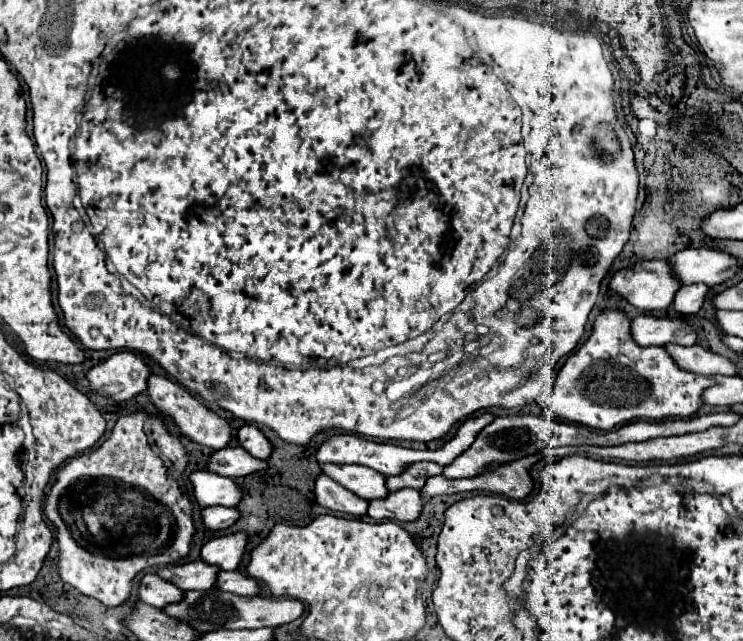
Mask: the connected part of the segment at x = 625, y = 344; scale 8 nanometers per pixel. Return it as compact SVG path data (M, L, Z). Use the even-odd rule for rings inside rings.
M606 309L596 317L590 339L572 355L568 355L564 367L556 375L554 391L544 405L560 419L608 431L616 425L624 425L636 419L692 417L704 405L702 393L712 385L716 385L714 379L678 367L678 363L668 355L666 347L640 347L638 343L634 343L630 333L630 319L624 315L624 311Z

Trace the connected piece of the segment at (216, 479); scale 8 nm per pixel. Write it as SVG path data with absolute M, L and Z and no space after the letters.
M194 471L190 475L190 481L194 483L196 501L202 507L212 507L212 505L236 507L242 499L240 485L230 477L220 477L218 473L212 471Z

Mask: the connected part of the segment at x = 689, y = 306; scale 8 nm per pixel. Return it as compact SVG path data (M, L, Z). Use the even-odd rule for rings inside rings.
M696 283L696 285L682 285L674 299L674 309L682 315L694 315L700 311L706 293L710 291L708 285Z

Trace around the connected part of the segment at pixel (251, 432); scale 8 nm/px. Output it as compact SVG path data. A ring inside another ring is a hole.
M244 425L238 431L238 441L250 455L254 455L258 459L268 459L268 455L272 455L270 441L256 425Z

